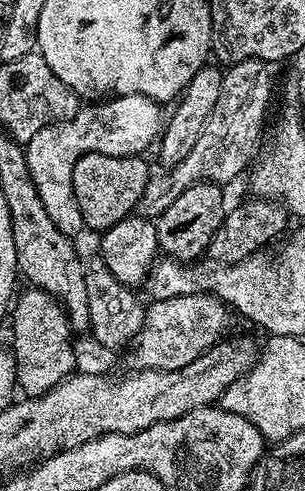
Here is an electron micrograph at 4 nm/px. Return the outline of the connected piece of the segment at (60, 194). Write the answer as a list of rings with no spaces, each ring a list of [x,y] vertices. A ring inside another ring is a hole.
[[[122,95],[111,99],[101,100],[99,103],[85,104],[74,115],[74,119],[63,121],[57,125],[46,127],[34,135],[34,139],[26,142],[24,154],[26,163],[30,167],[30,179],[34,181],[34,187],[38,189],[38,196],[42,199],[42,204],[46,206],[46,212],[50,219],[67,237],[79,238],[79,233],[85,232],[82,211],[78,211],[78,203],[74,199],[74,187],[72,186],[72,176],[74,175],[74,163],[82,159],[82,155],[87,153],[101,153],[102,155],[118,155],[119,157],[135,157],[147,154],[147,149],[157,144],[162,132],[161,106],[155,101],[142,95]]]

